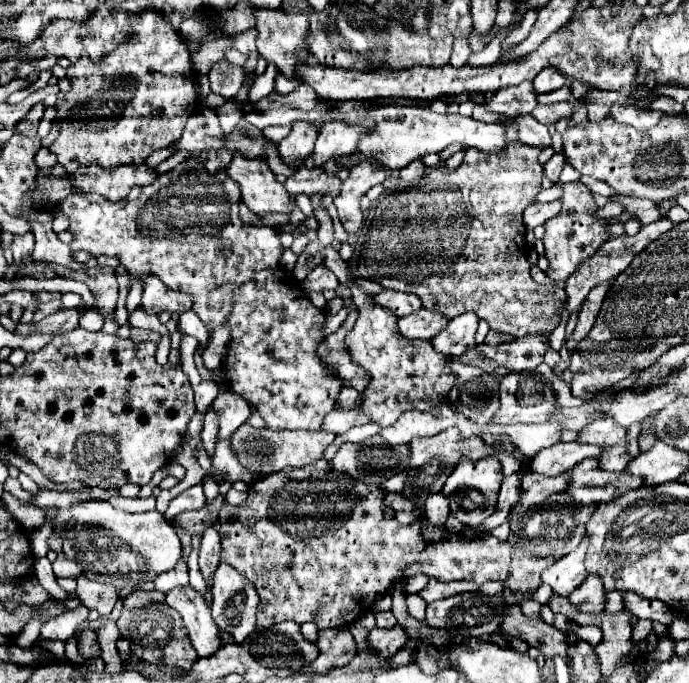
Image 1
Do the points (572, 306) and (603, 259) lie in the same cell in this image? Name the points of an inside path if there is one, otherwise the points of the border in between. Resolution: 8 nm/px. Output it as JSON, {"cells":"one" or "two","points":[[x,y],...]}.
{"cells":"one","points":[[588,283]]}

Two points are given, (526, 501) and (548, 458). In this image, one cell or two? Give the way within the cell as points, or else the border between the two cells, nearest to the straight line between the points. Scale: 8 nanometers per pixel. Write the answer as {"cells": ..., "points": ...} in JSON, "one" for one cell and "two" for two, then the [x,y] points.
{"cells":"two","points":[[524,470],[531,472],[532,474],[541,474],[551,477],[559,476],[560,474],[565,474],[568,472]]}

